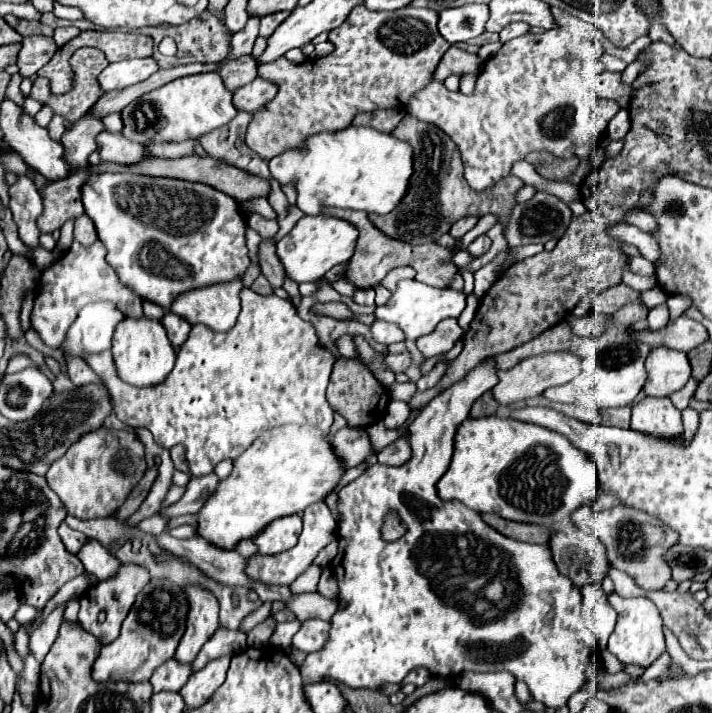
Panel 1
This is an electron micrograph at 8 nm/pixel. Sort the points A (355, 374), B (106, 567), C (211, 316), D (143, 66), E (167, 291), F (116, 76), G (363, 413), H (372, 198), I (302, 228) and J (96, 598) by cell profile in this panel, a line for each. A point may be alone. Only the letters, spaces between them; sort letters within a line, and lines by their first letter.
A G
B
C
D F
E
H
I
J

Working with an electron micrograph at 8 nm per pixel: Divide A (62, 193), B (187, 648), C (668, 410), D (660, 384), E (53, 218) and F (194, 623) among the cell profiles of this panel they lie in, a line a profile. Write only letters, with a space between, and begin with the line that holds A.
A E
B F
C
D

